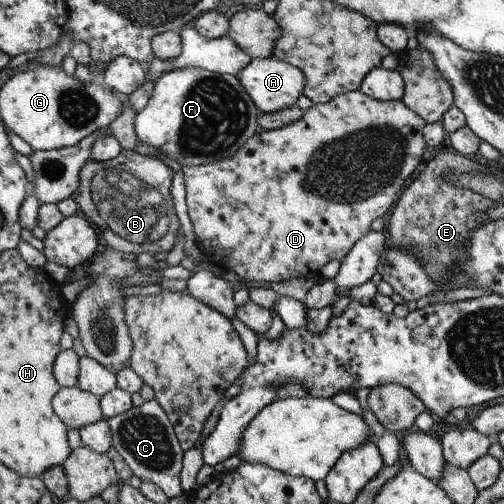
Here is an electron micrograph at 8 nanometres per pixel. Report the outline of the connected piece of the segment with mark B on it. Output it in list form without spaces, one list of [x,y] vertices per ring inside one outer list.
[[[121,149],[121,152],[111,160],[95,162],[87,159],[87,162],[79,170],[79,186],[70,196],[81,210],[81,215],[97,234],[105,241],[104,247],[121,251],[123,254],[148,253],[155,255],[160,252],[169,252],[173,248],[179,235],[179,221],[173,210],[173,201],[169,194],[173,172],[159,158],[144,156],[135,151]]]

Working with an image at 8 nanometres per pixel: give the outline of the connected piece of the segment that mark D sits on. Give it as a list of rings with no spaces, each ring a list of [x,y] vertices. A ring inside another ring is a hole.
[[[357,90],[344,92],[333,96],[325,104],[312,104],[309,110],[303,110],[301,118],[293,124],[287,124],[278,129],[266,130],[260,134],[251,136],[243,143],[238,152],[217,160],[197,166],[181,166],[185,187],[185,204],[187,214],[193,226],[196,245],[203,254],[207,263],[215,264],[217,268],[233,270],[237,276],[246,282],[253,284],[268,285],[292,278],[312,278],[319,274],[321,266],[329,260],[341,260],[351,247],[369,231],[369,224],[375,218],[382,218],[389,208],[391,209],[397,200],[397,192],[403,188],[403,183],[422,161],[423,150],[426,144],[423,142],[422,128],[424,122],[412,110],[403,104],[401,99],[393,101],[378,101],[365,96]]]

